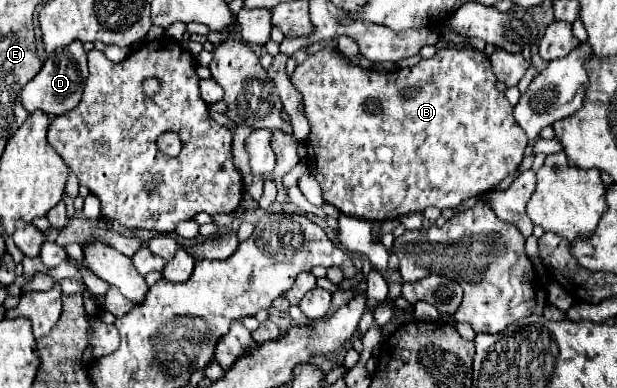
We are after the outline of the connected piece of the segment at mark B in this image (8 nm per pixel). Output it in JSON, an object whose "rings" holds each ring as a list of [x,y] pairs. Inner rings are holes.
{"rings":[[[324,47],[302,61],[290,79],[304,97],[304,111],[312,125],[308,167],[322,187],[324,201],[366,221],[400,219],[426,207],[456,209],[464,199],[484,195],[512,175],[528,145],[526,133],[514,121],[514,107],[496,89],[488,57],[470,47],[440,47],[434,57],[396,71],[356,67],[340,59],[336,49]]]}

